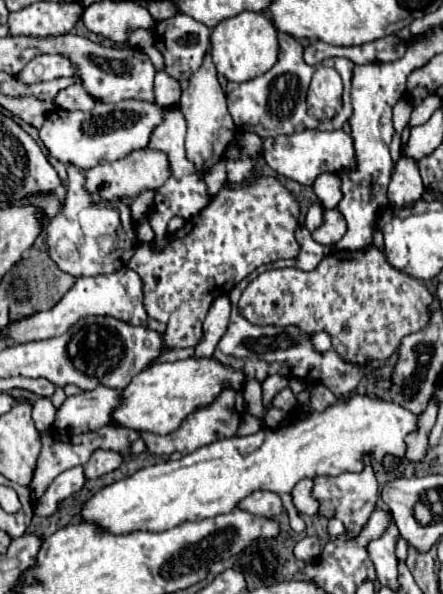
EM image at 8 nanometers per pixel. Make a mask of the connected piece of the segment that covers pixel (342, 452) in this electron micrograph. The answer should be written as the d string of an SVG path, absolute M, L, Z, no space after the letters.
M352 395L348 401L340 401L322 413L312 413L296 425L278 429L266 427L254 435L220 439L178 461L144 467L126 479L106 485L88 499L80 509L80 521L94 523L100 531L112 535L144 529L158 533L186 521L202 521L230 513L240 499L264 489L282 499L290 515L290 527L302 533L304 525L300 525L300 515L292 503L292 487L304 477L314 479L316 475L360 471L360 467L364 467L364 453L372 453L378 463L382 463L386 455L404 457L404 437L416 429L416 419L414 413L396 407L396 403Z

